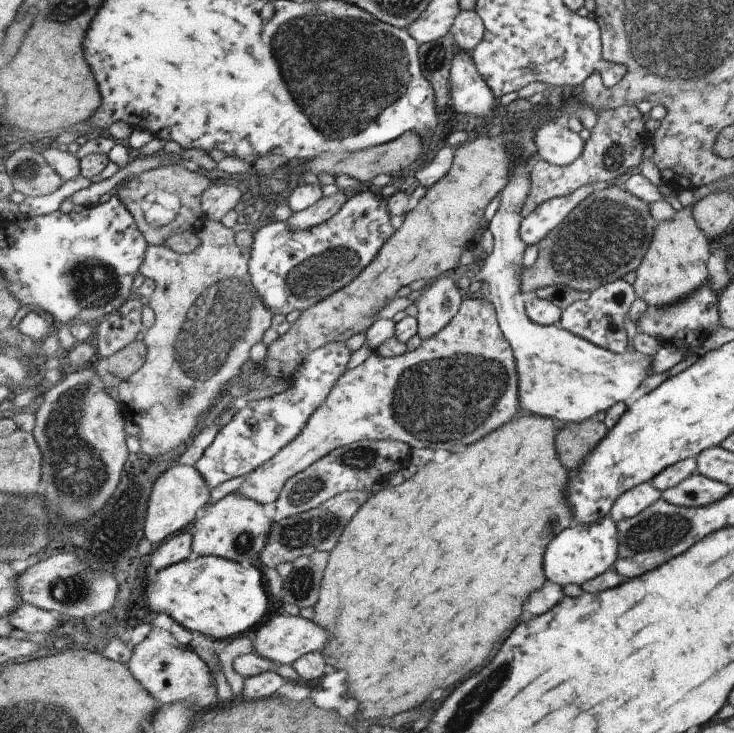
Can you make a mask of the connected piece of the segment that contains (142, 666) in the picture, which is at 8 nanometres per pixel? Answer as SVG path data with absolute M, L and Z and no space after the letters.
M154 626L150 635L134 646L128 666L138 681L161 705L186 700L195 703L199 712L202 708L213 706L217 701L217 692L205 689L210 682L207 664L189 645L179 642L170 630Z

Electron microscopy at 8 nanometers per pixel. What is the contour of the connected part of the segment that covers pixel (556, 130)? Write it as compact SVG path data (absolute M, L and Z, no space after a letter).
M562 118L547 119L532 130L535 152L539 158L554 165L568 165L575 162L585 148L585 141L572 132Z

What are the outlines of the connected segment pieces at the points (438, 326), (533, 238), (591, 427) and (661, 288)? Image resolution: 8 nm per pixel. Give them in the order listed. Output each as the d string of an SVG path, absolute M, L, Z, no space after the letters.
M445 274L422 290L416 302L418 314L418 336L421 342L437 336L461 310L461 292L457 287L457 274Z
M589 183L569 196L554 198L539 205L527 218L522 220L518 232L520 239L528 245L537 245L593 192L595 192L593 183Z
M588 418L580 423L566 423L557 436L559 460L567 464L569 470L575 470L581 460L596 447L596 444L605 438L608 428L605 422Z
M684 207L673 218L658 222L649 252L635 271L637 296L645 300L648 308L678 303L678 300L686 299L687 295L702 287L710 278L707 262L715 241L698 225L692 209Z

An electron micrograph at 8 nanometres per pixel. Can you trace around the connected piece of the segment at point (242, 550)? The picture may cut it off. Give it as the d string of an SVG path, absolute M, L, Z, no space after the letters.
M237 491L220 498L214 504L206 505L192 525L192 547L195 556L215 555L243 565L243 562L257 560L267 546L273 519L267 518L263 504Z

